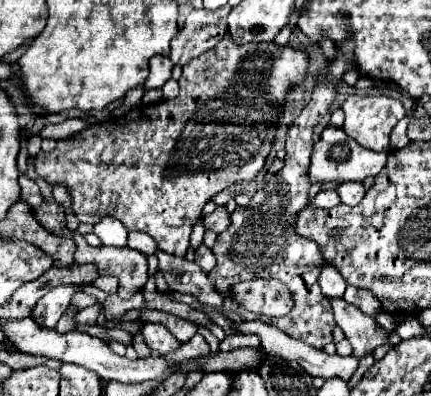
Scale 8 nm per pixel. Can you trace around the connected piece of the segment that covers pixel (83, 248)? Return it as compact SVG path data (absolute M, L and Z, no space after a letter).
M63 227L63 237L71 238L78 245L74 261L76 263L92 263L98 269L98 275L112 275L120 281L118 295L122 299L130 299L138 287L146 285L148 279L148 257L142 251L113 246L91 247L80 233L71 232Z

